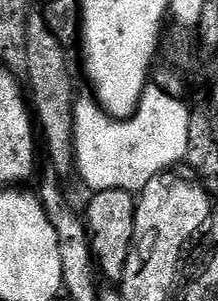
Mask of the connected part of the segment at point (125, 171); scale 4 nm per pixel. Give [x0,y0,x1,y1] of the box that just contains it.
[73,83,191,195]

